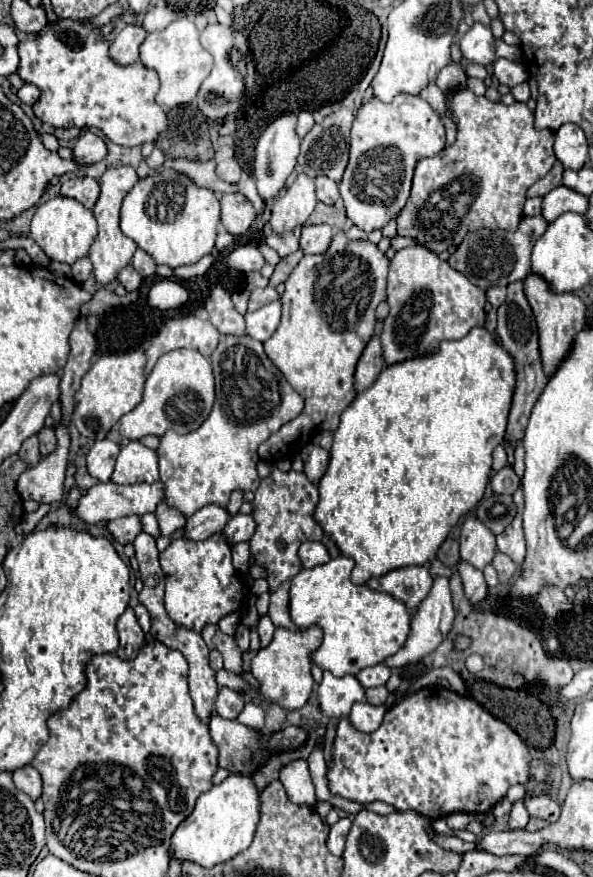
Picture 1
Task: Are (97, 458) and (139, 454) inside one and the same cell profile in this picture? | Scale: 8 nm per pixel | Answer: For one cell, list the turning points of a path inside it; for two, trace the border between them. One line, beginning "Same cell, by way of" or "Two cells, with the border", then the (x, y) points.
Two cells, with the border (111, 480), (112, 473), (114, 472), (116, 459), (120, 454), (121, 444)

